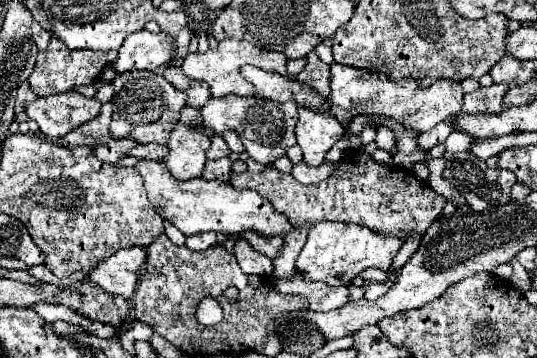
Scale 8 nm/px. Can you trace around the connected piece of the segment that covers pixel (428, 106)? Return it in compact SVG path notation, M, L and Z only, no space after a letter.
M336 62L330 66L330 88L332 88L330 100L334 100L334 106L338 106L338 110L342 110L342 118L338 118L338 122L342 122L344 126L350 124L350 120L346 120L346 110L350 110L350 104L358 104L358 110L366 110L366 114L392 116L400 120L406 128L412 128L416 132L430 130L436 124L440 124L446 116L460 112L462 96L464 96L462 84L456 80L440 78L434 84L422 88L412 78L394 82L394 80L384 78L382 72L378 74L376 70L350 68L350 66L336 64Z

